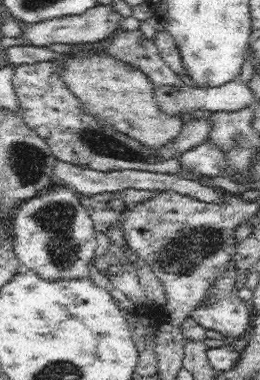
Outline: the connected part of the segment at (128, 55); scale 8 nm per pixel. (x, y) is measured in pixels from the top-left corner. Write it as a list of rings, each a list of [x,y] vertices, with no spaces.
[[[140,28],[132,31],[120,30],[115,33],[106,51],[119,61],[140,69],[155,87],[185,85],[182,79],[164,64],[153,39],[147,39]]]

